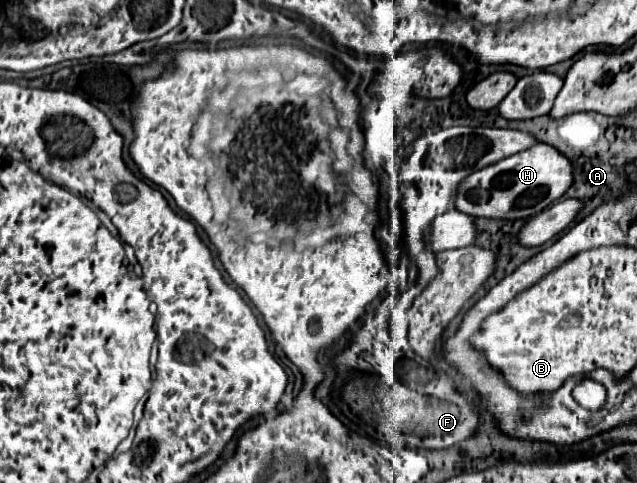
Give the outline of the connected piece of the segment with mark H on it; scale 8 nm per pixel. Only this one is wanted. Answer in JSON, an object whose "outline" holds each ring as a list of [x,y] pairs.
{"outline":[[[535,143],[523,153],[511,155],[471,173],[471,177],[465,177],[455,193],[455,209],[471,217],[507,221],[529,219],[557,201],[571,185],[571,179],[571,163],[567,157],[559,155],[559,151],[551,149],[551,145]]]}

